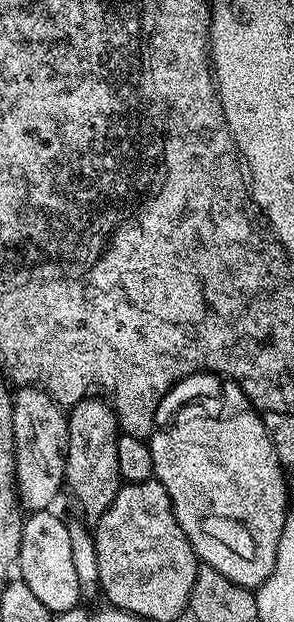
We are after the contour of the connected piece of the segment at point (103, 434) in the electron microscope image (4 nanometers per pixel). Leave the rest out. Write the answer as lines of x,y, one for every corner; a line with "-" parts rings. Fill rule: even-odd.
92,398
78,400
67,412
68,449
64,453
64,482
67,490
72,490
81,513
85,515
83,518
95,525
102,513
110,509
122,486
118,473
118,436
122,432
116,425
116,412
112,410
111,402

